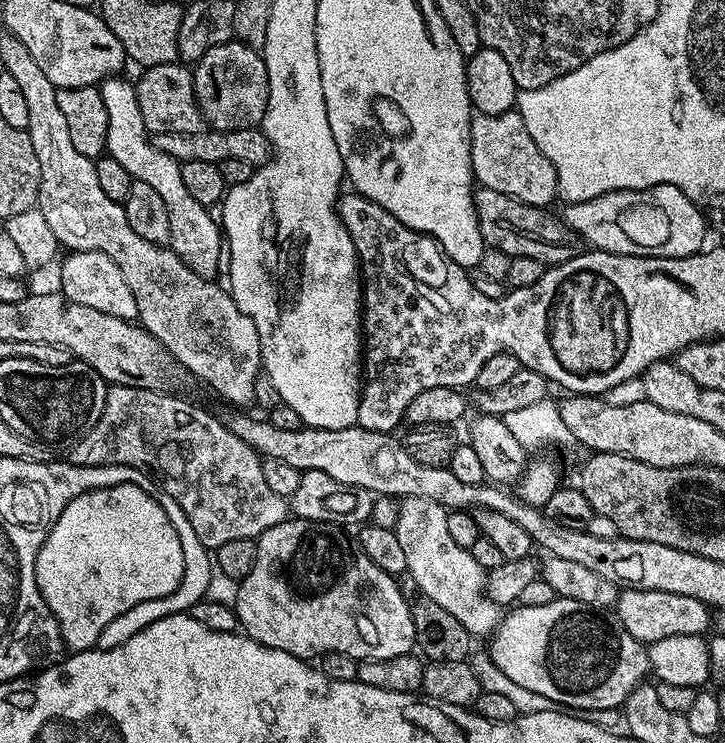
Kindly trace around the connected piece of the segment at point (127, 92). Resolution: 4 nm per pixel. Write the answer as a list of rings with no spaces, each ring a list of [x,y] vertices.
[[[123,75],[109,76],[99,85],[102,102],[106,102],[106,118],[108,119],[107,155],[113,156],[133,178],[149,183],[158,190],[162,202],[166,202],[166,210],[170,213],[170,245],[172,252],[194,274],[215,277],[216,271],[222,268],[222,228],[211,216],[209,209],[198,202],[186,191],[182,183],[180,161],[170,158],[170,154],[162,150],[150,139],[146,122],[142,120],[142,110],[139,109],[138,94],[135,83],[130,79],[123,80]]]

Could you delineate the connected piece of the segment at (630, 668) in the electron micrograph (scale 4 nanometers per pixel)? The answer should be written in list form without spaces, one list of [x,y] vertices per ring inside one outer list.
[[[557,598],[554,602],[546,602],[546,606],[516,606],[509,612],[512,613],[503,617],[491,641],[491,660],[511,681],[523,689],[542,694],[543,698],[548,698],[556,706],[582,711],[608,712],[612,708],[619,709],[649,675],[647,647],[638,643],[620,625],[619,620],[603,611],[588,608],[582,602]]]

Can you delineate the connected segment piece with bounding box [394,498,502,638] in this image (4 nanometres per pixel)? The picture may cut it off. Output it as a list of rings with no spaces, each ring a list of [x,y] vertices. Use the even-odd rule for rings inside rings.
[[[403,498],[398,504],[398,518],[394,531],[398,534],[398,542],[402,545],[402,551],[406,554],[407,575],[418,582],[420,592],[426,594],[442,610],[450,610],[458,622],[468,631],[473,638],[479,636],[491,637],[497,631],[502,620],[502,612],[498,605],[488,597],[486,591],[486,570],[474,562],[471,551],[462,546],[457,546],[450,538],[450,530],[446,527],[446,518],[449,509],[441,506],[438,502],[430,502],[430,498]]]

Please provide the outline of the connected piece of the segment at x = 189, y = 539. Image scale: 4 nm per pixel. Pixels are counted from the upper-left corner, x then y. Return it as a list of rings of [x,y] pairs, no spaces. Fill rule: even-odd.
[[[161,495],[159,501],[162,510],[166,510],[166,518],[170,518],[174,530],[178,530],[178,542],[182,542],[182,562],[184,563],[182,582],[178,586],[178,590],[174,590],[174,594],[166,594],[166,598],[161,600],[142,602],[138,606],[134,606],[134,610],[126,610],[126,614],[118,614],[118,618],[114,618],[114,622],[110,622],[110,626],[106,626],[106,630],[100,636],[99,647],[122,646],[122,642],[130,642],[130,638],[134,638],[134,634],[146,630],[146,626],[150,626],[167,616],[173,616],[179,612],[188,612],[197,602],[205,599],[208,595],[210,566],[214,562],[209,549],[205,548],[203,542],[198,538],[198,534],[194,534],[194,526],[190,526],[182,506],[178,506],[178,502],[174,502],[174,498]]]

